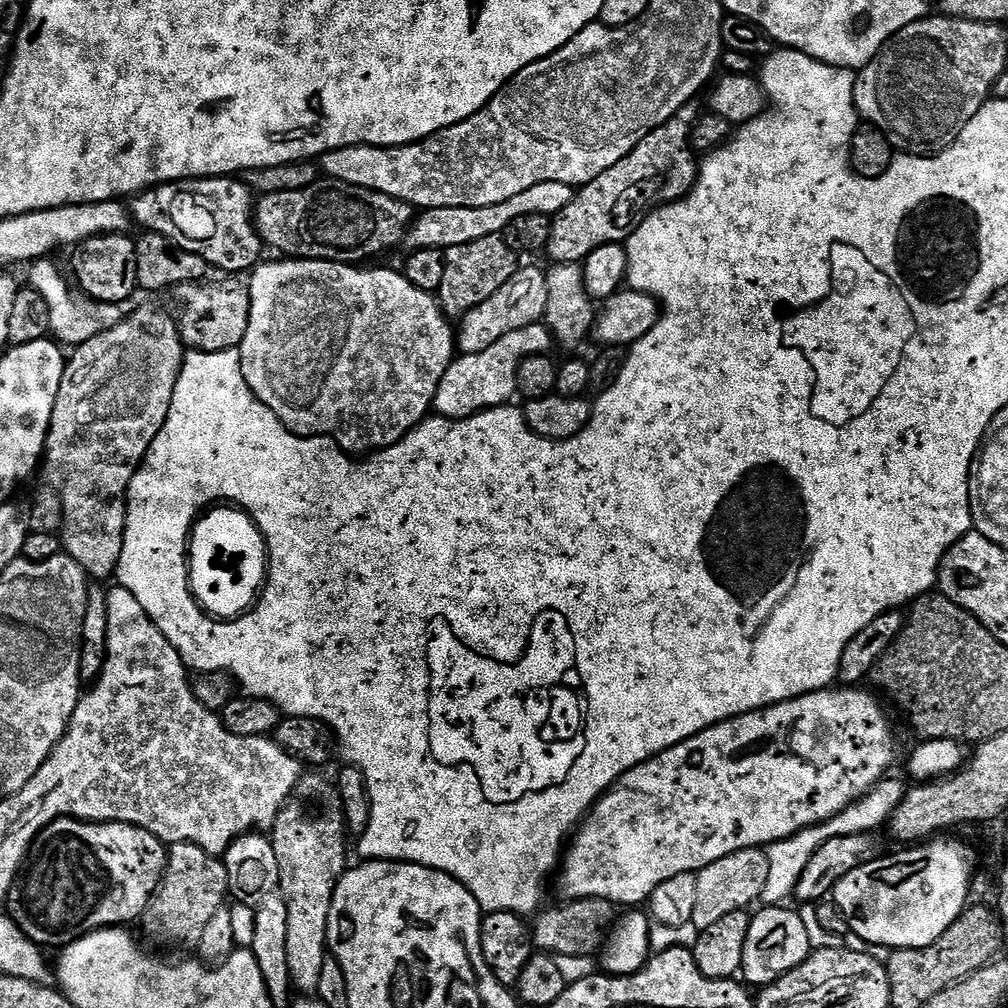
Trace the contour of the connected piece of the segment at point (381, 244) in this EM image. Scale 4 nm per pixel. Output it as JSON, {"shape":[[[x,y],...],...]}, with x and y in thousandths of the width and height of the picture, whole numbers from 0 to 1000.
{"shape":[[[324,177],[314,178],[313,182],[304,185],[304,188],[284,188],[280,192],[259,193],[252,206],[252,217],[254,227],[258,229],[259,239],[270,246],[275,246],[275,251],[281,252],[286,256],[297,256],[300,258],[330,258],[336,262],[347,262],[350,264],[360,263],[362,260],[369,260],[372,254],[377,254],[380,250],[385,250],[388,246],[393,246],[396,242],[400,243],[405,236],[405,227],[409,224],[411,217],[411,207],[402,198],[391,196],[387,192],[379,192],[371,188],[363,188],[359,185],[351,185],[347,181],[335,181]]]}

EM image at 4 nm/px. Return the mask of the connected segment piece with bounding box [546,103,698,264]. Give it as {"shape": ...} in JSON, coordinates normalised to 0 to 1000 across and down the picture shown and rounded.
{"shape":[[[689,102],[682,103],[677,109],[673,109],[671,115],[666,115],[661,122],[653,125],[653,129],[641,133],[641,137],[637,137],[637,141],[633,141],[633,145],[629,145],[629,149],[621,153],[617,161],[605,165],[605,169],[593,173],[593,177],[578,184],[565,204],[548,215],[548,227],[542,247],[542,254],[545,254],[548,262],[575,262],[586,250],[593,248],[593,244],[619,242],[644,210],[659,202],[678,198],[686,190],[692,174],[692,155],[687,150],[687,126],[692,116],[690,106]]]}

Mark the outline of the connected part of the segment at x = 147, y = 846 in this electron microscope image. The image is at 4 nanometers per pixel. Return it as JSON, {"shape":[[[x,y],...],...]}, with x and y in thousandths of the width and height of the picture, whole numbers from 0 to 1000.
{"shape":[[[61,812],[46,818],[33,835],[30,852],[8,888],[6,905],[37,938],[71,937],[99,921],[127,919],[130,913],[138,914],[159,880],[165,858],[167,841],[163,834],[137,819]]]}

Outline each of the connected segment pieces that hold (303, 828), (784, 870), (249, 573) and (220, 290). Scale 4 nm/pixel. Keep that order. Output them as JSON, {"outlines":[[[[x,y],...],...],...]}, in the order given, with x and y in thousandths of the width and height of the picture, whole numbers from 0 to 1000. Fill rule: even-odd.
{"outlines":[[[[299,769],[289,792],[282,797],[282,803],[278,805],[268,822],[268,832],[272,847],[276,847],[276,867],[284,891],[284,955],[288,957],[290,978],[295,985],[313,986],[319,966],[319,954],[327,950],[325,916],[327,899],[331,895],[331,883],[347,857],[341,850],[345,845],[346,830],[343,828],[336,781],[330,775],[328,778],[321,770]]],[[[885,773],[874,774],[860,790],[855,791],[839,804],[835,804],[819,816],[796,823],[792,828],[785,829],[783,833],[771,833],[770,836],[761,838],[760,844],[764,851],[764,871],[760,871],[760,883],[756,890],[757,896],[762,899],[770,899],[777,894],[774,893],[777,889],[785,890],[787,888],[796,863],[800,863],[800,855],[804,855],[804,851],[808,851],[808,847],[820,835],[821,830],[855,827],[856,825],[868,826],[869,821],[876,822],[887,808],[891,796],[895,796],[899,787],[899,778],[893,774]]],[[[249,513],[246,520],[222,520],[218,524],[218,544],[222,544],[222,560],[183,560],[183,583],[187,583],[187,595],[194,599],[194,607],[198,607],[201,615],[210,615],[210,619],[238,619],[238,615],[246,615],[246,611],[258,607],[258,599],[266,592],[266,579],[270,579],[270,540],[266,540],[266,528]],[[230,552],[246,552],[246,560],[238,560],[238,556],[230,556]]],[[[218,276],[211,282],[195,280],[180,282],[173,294],[179,301],[179,335],[184,346],[192,349],[229,349],[237,346],[244,335],[244,323],[248,323],[248,288],[238,276]]]]}

